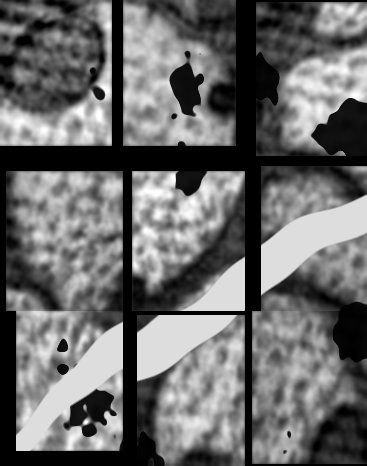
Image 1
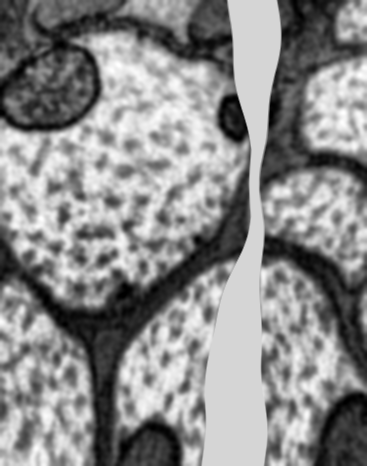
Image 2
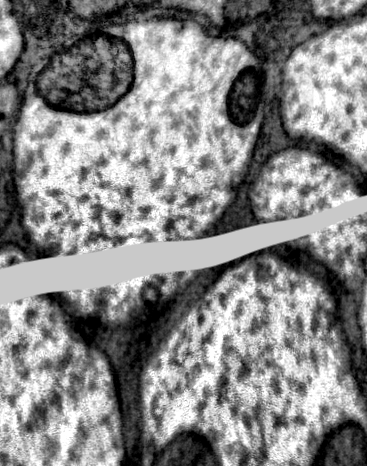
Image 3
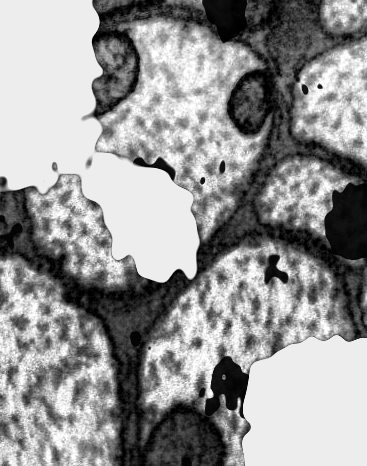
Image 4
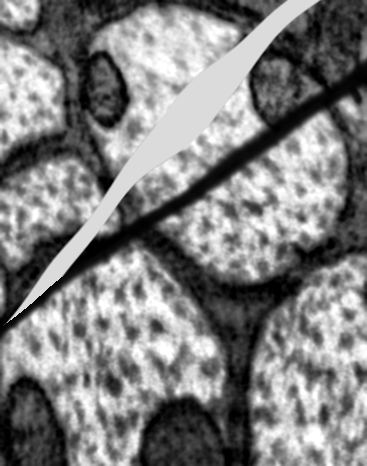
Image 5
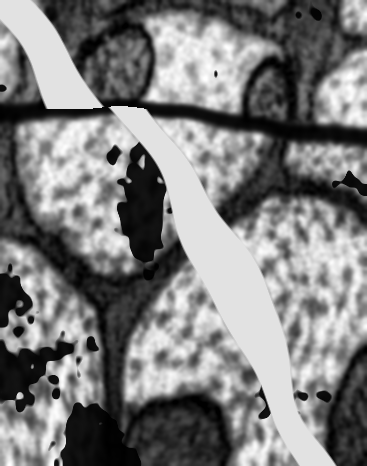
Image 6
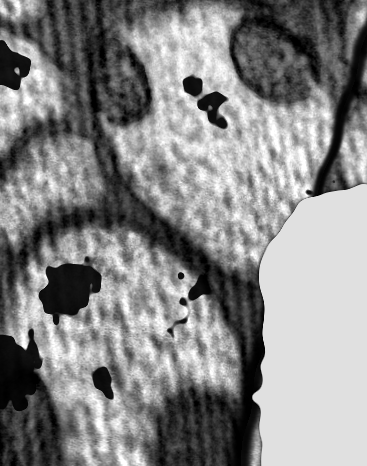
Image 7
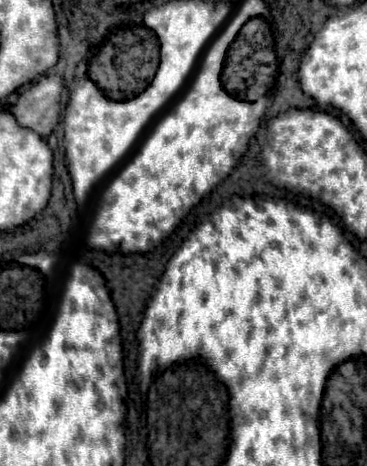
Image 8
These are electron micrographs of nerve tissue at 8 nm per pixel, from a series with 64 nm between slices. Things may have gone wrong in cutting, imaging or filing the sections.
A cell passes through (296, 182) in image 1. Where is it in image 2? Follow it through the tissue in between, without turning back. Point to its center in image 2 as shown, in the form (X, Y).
(322, 208)

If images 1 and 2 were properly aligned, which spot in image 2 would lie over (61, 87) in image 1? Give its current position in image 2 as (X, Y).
(53, 115)

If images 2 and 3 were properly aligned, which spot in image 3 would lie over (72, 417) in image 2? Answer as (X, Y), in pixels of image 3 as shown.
(93, 441)

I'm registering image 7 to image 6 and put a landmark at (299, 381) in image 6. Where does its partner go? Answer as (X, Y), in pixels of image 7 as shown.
(106, 408)

